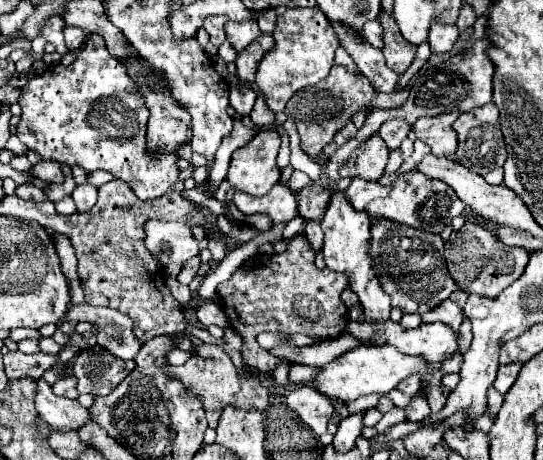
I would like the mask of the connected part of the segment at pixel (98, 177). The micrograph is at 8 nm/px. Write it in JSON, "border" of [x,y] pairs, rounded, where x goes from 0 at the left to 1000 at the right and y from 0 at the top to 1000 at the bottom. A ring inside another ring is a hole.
{"border":[[[173,370],[173,374],[166,374],[162,396],[166,396],[169,404],[184,409],[184,404],[192,404],[195,396],[203,396],[206,387],[210,387],[210,383],[203,383],[203,374],[192,374],[192,370]]]}

